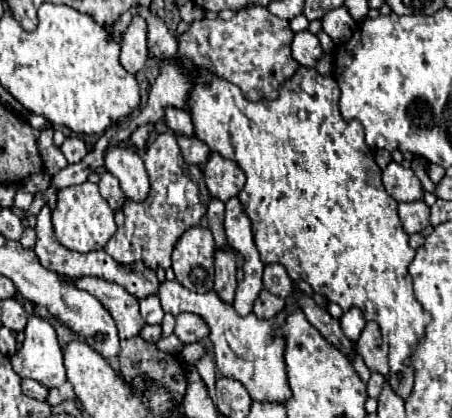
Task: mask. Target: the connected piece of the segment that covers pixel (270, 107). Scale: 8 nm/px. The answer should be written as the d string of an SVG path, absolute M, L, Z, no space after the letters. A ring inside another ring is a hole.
M301 67L297 69L297 73L287 79L281 89L279 89L279 97L275 101L247 101L241 93L241 89L225 79L219 79L207 71L201 71L195 79L195 87L189 95L189 105L191 105L191 117L193 117L193 125L195 125L195 135L215 153L227 157L227 159L233 159L235 163L239 163L239 167L245 171L247 175L247 181L245 181L245 187L241 189L241 193L237 195L241 199L241 203L245 205L245 211L251 219L251 227L253 227L253 237L255 237L255 245L261 253L261 261L263 263L281 263L289 277L293 281L297 279L303 279L307 281L315 293L327 297L329 301L337 303L343 311L351 309L353 305L359 307L365 315L367 321L375 321L381 329L381 335L383 335L383 341L389 345L389 375L387 375L387 383L391 385L391 389L403 399L407 401L411 391L413 391L413 381L415 381L415 369L411 365L407 365L405 361L415 353L419 341L423 339L425 335L425 327L429 323L429 315L425 315L423 307L417 303L415 295L413 295L413 283L411 283L411 275L409 275L409 265L415 257L415 249L409 245L409 235L403 231L401 227L401 221L399 221L399 215L397 215L397 201L385 191L383 183L381 183L381 169L379 165L375 165L375 157L373 157L373 151L367 147L365 143L365 137L363 137L363 127L357 119L351 119L351 121L345 121L341 117L341 111L339 111L339 87L337 87L337 81L333 77L323 77L321 73L317 73L317 69L309 69L309 67ZM203 81L211 81L209 87L203 87Z

